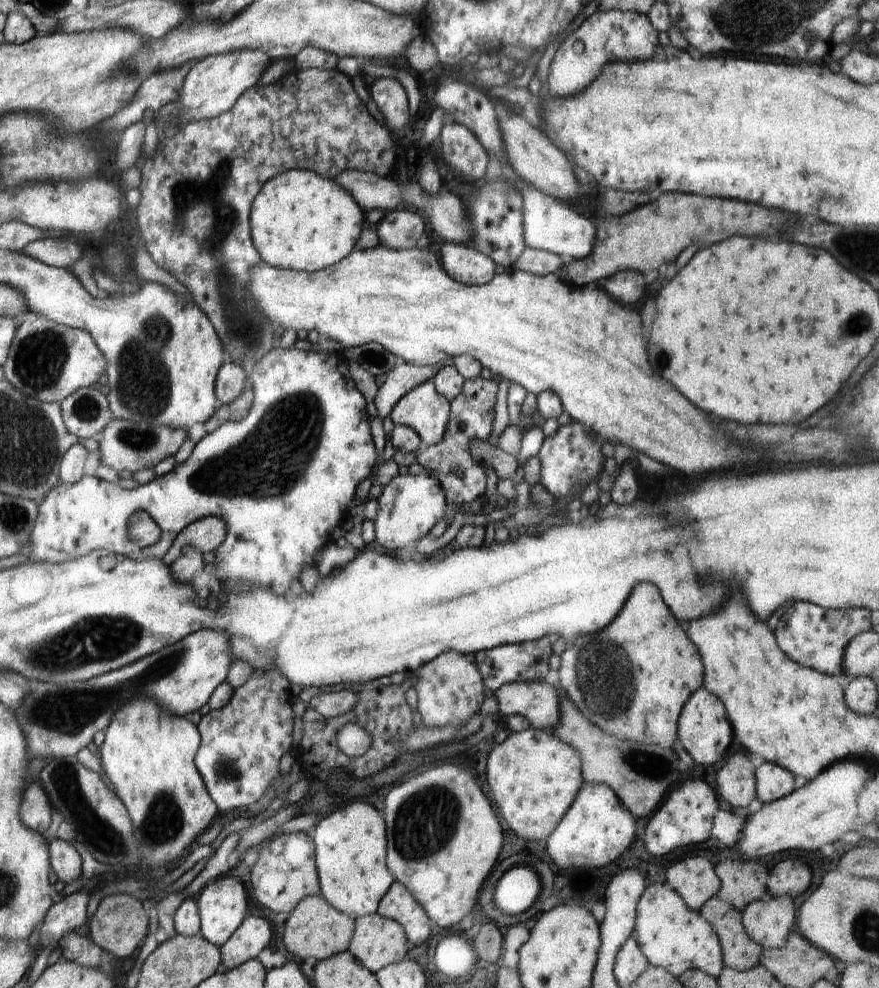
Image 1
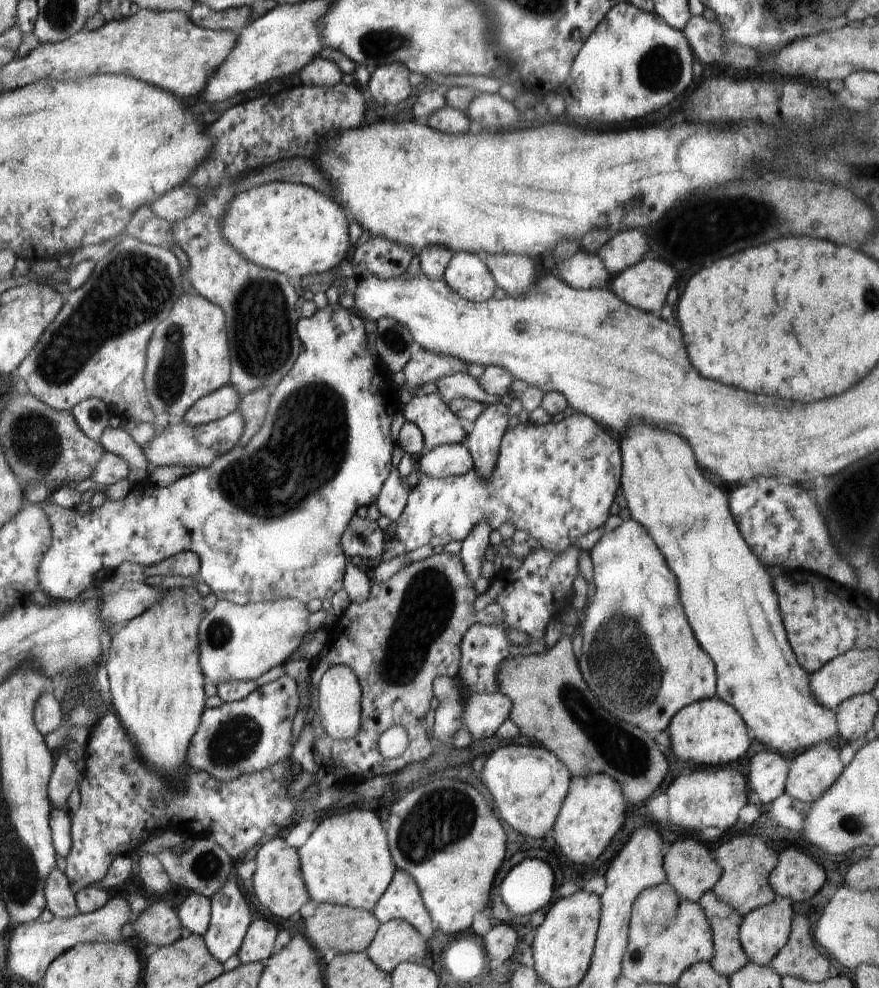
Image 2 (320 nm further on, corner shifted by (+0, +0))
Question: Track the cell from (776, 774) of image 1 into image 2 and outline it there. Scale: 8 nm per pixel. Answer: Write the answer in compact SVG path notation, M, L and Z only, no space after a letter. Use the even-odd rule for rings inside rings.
M824 743L798 754L790 761L785 792L808 804L820 798L845 770L839 752Z

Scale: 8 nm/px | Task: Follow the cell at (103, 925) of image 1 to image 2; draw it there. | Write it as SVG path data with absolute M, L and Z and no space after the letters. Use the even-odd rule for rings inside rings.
M163 901L148 905L132 924L134 940L142 947L147 944L156 944L159 947L171 945L181 937L183 927L176 909Z

